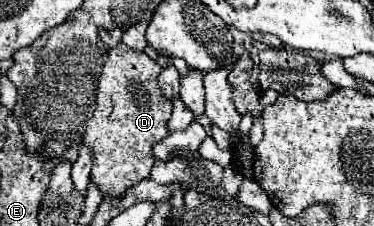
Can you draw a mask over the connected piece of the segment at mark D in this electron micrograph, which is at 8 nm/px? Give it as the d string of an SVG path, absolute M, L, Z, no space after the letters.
M123 43L109 49L99 79L97 107L83 137L83 143L93 151L91 179L99 185L103 195L123 195L123 191L139 179L147 179L155 161L153 145L169 135L167 121L173 105L157 83L159 71L161 65L145 51L135 51Z

